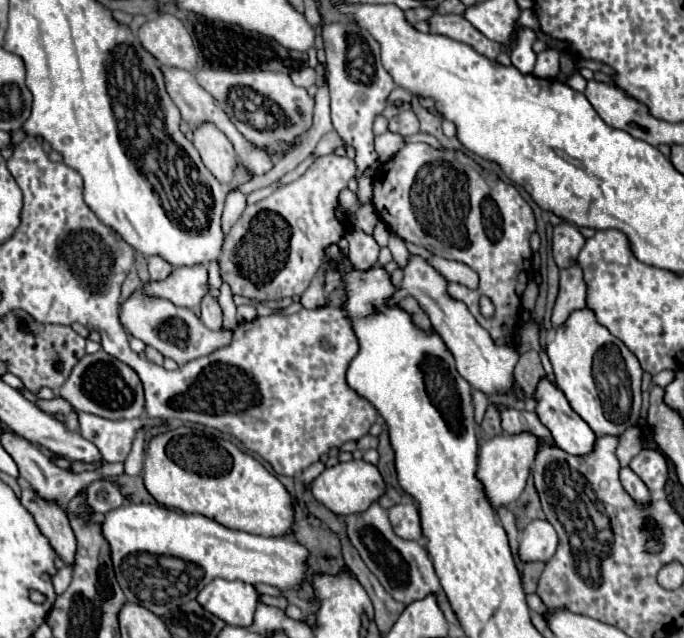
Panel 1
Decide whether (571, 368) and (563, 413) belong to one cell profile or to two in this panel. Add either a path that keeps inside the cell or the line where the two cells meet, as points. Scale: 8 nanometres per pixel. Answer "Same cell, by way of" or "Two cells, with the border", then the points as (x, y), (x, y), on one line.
Two cells, with the border (557, 385), (567, 397), (571, 408), (589, 424), (591, 430), (598, 437)

